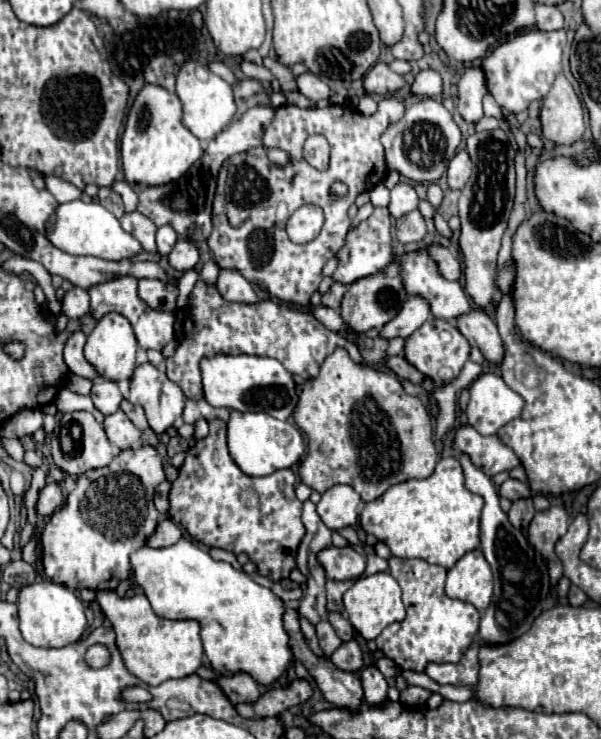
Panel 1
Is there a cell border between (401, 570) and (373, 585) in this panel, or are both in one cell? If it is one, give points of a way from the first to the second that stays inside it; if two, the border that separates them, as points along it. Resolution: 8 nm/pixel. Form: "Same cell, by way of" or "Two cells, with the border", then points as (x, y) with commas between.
Two cells, with the border (375, 640), (386, 626), (390, 626), (394, 622), (401, 622), (406, 617), (406, 609), (401, 599), (400, 585), (394, 580), (389, 571)

